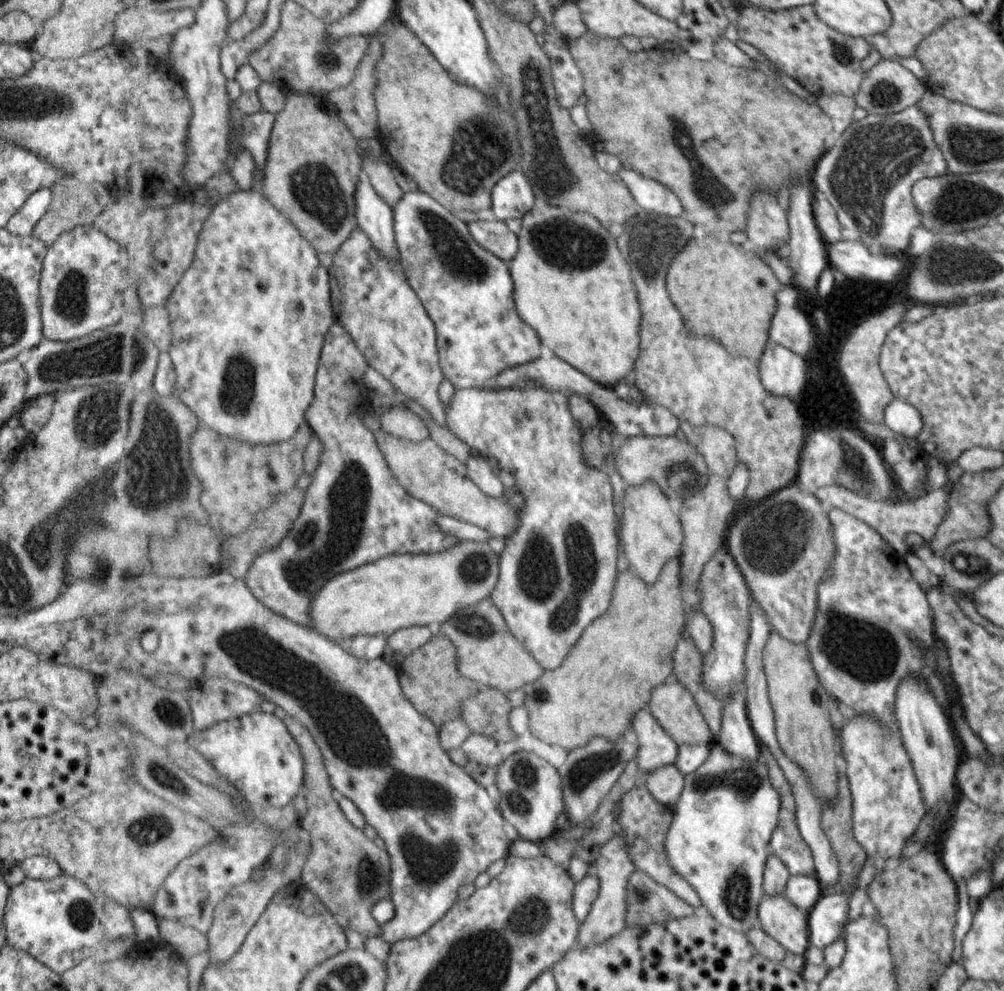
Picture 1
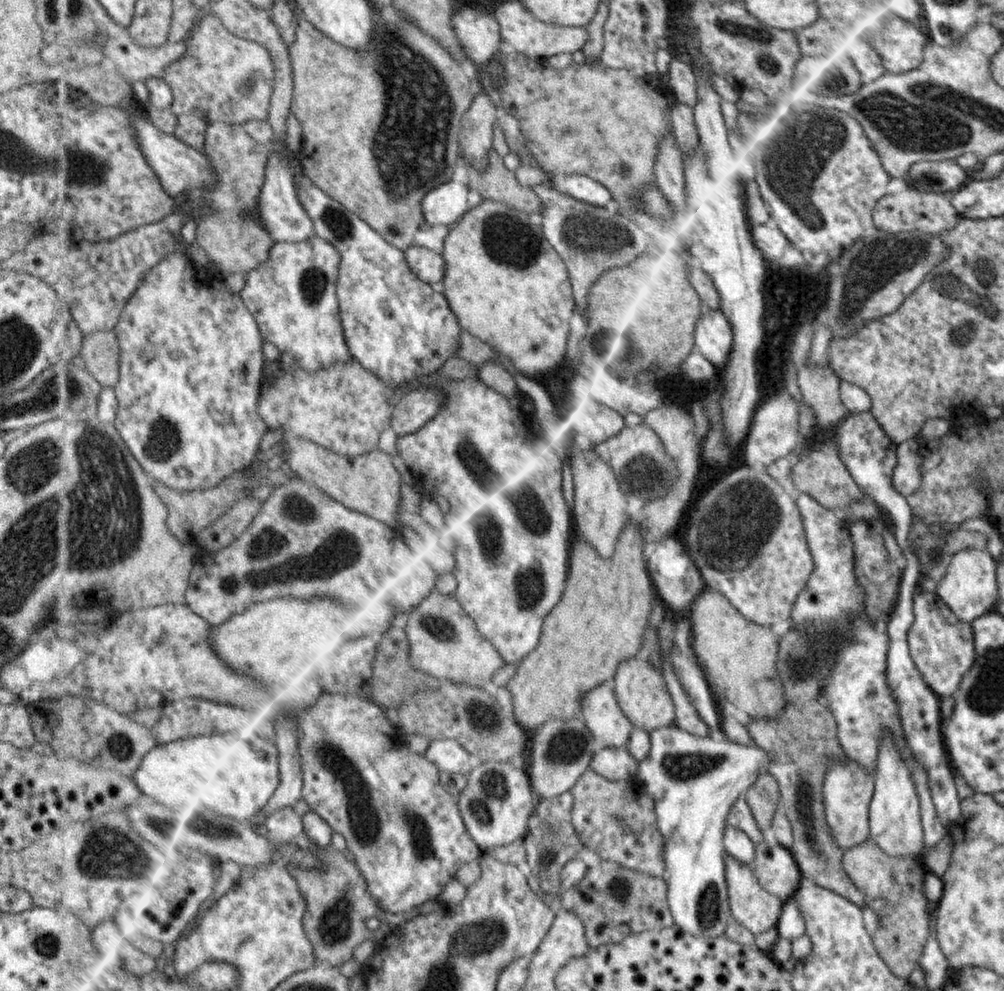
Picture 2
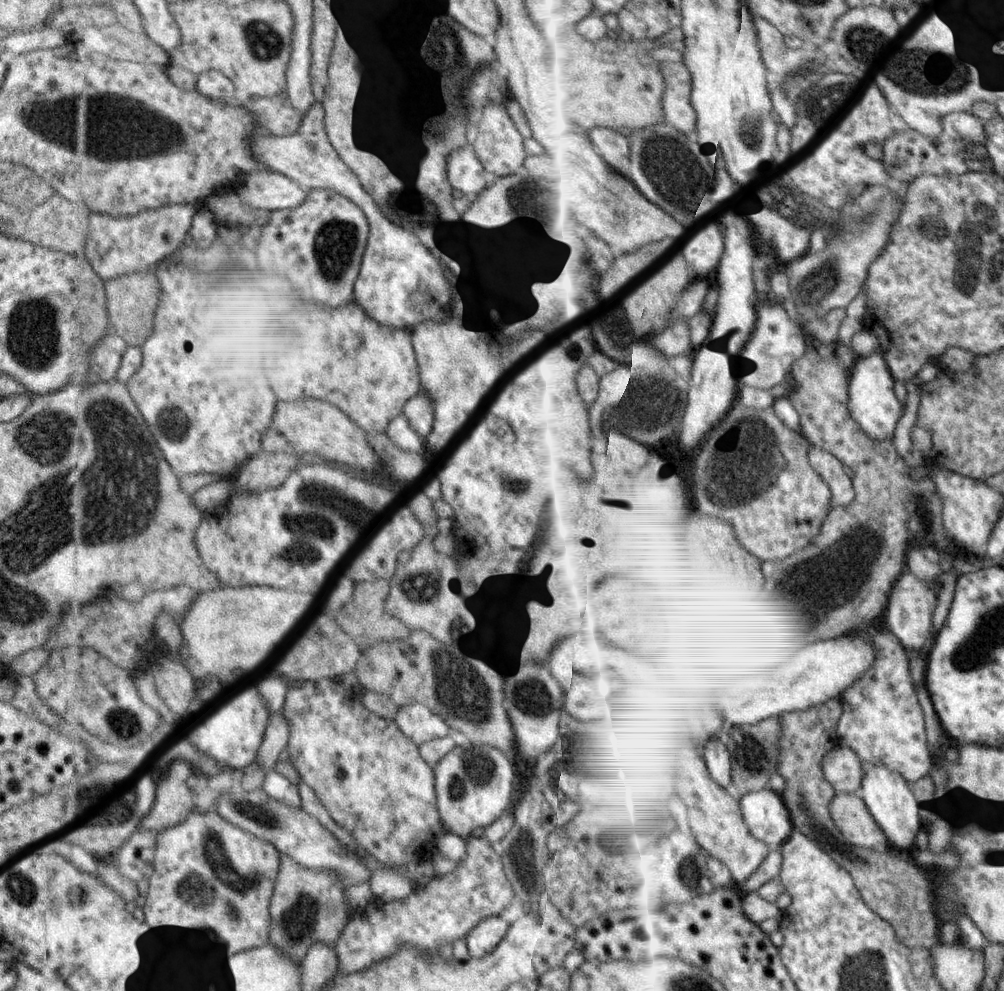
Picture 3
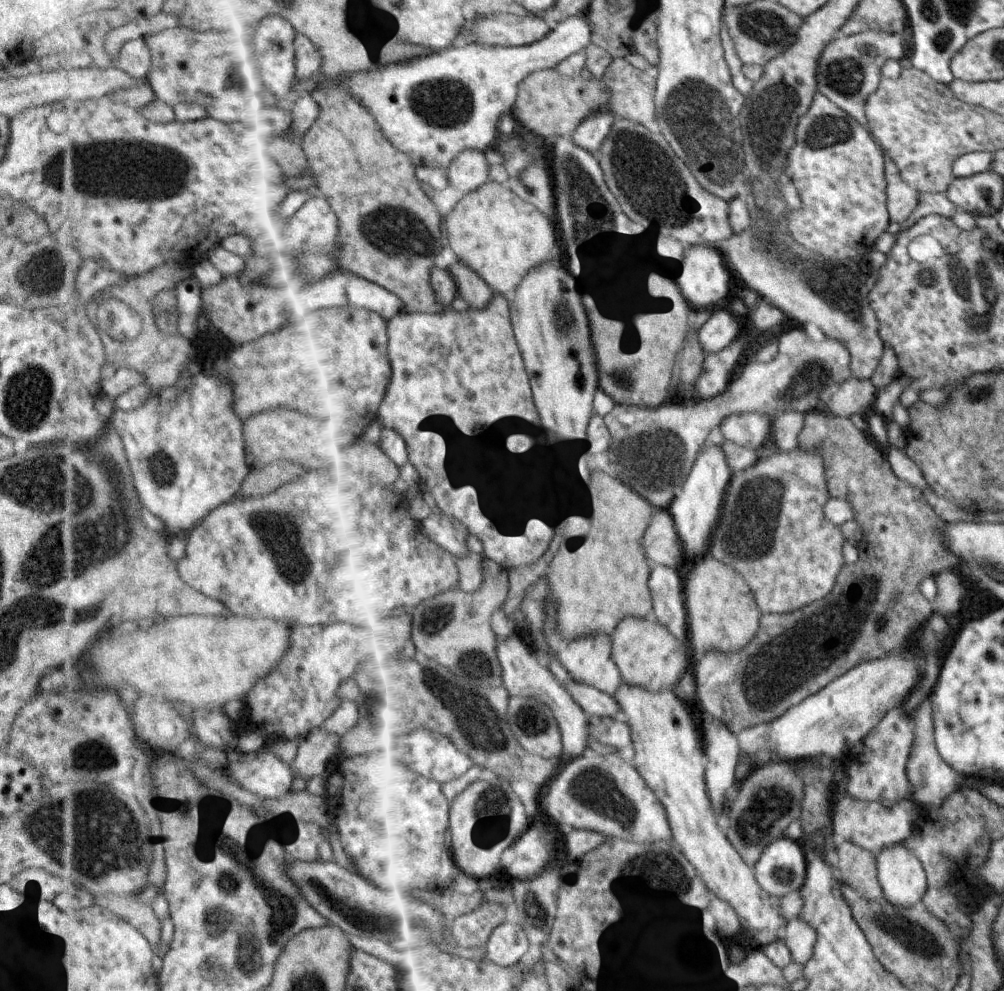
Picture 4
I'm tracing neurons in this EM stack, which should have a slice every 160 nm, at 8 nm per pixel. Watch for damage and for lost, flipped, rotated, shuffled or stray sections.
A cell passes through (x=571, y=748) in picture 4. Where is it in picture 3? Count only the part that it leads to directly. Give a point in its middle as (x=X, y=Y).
(x=587, y=701)

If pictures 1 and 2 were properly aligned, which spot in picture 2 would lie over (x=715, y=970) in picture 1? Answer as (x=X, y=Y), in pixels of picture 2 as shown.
(x=691, y=963)

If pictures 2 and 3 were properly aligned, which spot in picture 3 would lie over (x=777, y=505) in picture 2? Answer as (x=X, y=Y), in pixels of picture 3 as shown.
(x=770, y=449)

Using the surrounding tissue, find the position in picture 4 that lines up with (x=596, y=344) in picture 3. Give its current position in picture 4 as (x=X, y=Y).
(x=606, y=388)

